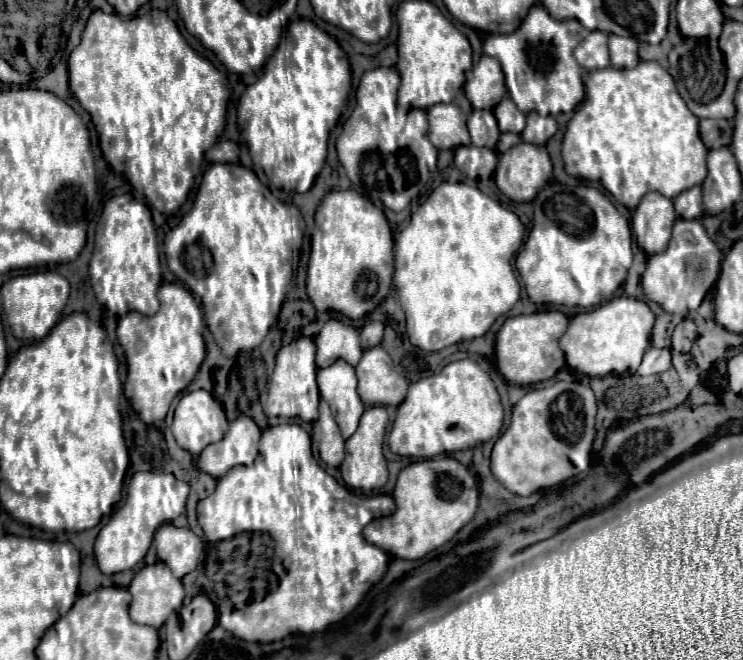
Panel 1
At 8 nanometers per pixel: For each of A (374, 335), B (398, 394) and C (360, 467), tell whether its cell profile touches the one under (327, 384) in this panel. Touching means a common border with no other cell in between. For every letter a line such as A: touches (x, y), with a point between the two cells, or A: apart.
A: apart
B: touches (357, 386)
C: touches (357, 426)

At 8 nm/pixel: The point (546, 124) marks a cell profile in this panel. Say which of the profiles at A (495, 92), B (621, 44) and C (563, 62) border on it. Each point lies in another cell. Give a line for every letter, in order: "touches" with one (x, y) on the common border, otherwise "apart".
A: apart
B: apart
C: touches (540, 113)

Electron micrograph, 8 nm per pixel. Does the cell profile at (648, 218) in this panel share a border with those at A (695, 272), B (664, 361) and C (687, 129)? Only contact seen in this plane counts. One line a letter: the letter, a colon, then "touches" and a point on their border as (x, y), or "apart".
A: touches (668, 241)
B: apart
C: touches (652, 191)

